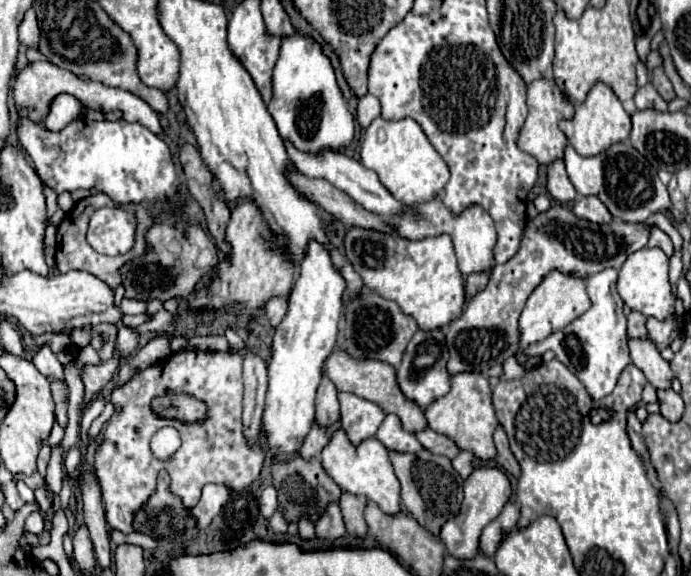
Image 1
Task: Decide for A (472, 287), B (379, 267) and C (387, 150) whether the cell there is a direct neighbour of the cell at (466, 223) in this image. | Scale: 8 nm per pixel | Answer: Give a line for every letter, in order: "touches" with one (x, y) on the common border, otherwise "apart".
A: touches (477, 272)
B: touches (434, 236)
C: touches (423, 201)

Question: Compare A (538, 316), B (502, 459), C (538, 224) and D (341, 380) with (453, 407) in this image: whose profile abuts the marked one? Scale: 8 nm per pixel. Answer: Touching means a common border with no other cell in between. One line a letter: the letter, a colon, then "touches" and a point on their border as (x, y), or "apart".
A: apart
B: touches (494, 442)
C: touches (469, 371)
D: touches (425, 417)

